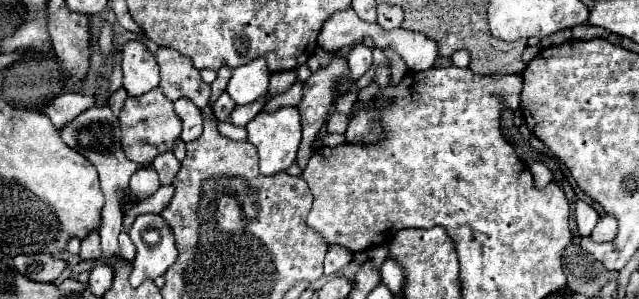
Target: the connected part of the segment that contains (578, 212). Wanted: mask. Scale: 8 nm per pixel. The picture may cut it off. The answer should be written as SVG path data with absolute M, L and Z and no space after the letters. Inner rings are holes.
M577 200L577 206L575 206L575 220L577 220L577 226L579 226L579 234L581 236L589 236L597 224L597 218L599 218L599 212L589 206L587 202L583 200Z

